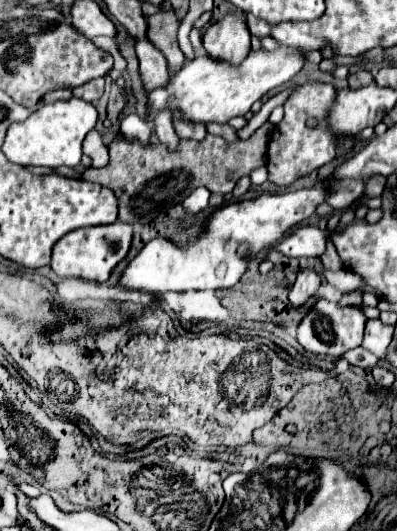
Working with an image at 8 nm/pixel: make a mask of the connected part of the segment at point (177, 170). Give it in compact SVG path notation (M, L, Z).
M266 121L260 129L252 133L252 137L248 137L246 141L236 141L232 145L226 143L222 137L214 135L208 135L204 141L188 139L180 141L180 147L176 151L168 151L162 143L144 147L140 143L126 143L122 139L116 139L108 147L110 163L102 169L86 169L82 173L82 179L102 183L116 193L120 221L130 225L150 223L168 207L182 203L196 187L204 185L212 193L230 193L240 177L250 175L250 171L254 171L256 167L266 165L266 151L272 127L274 125Z

